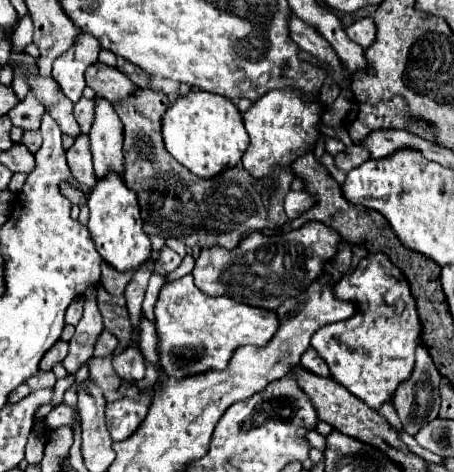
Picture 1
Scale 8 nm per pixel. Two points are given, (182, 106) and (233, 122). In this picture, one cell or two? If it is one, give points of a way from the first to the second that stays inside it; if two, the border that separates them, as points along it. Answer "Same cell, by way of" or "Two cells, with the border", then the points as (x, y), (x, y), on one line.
Same cell, by way of (201, 110), (228, 126)

